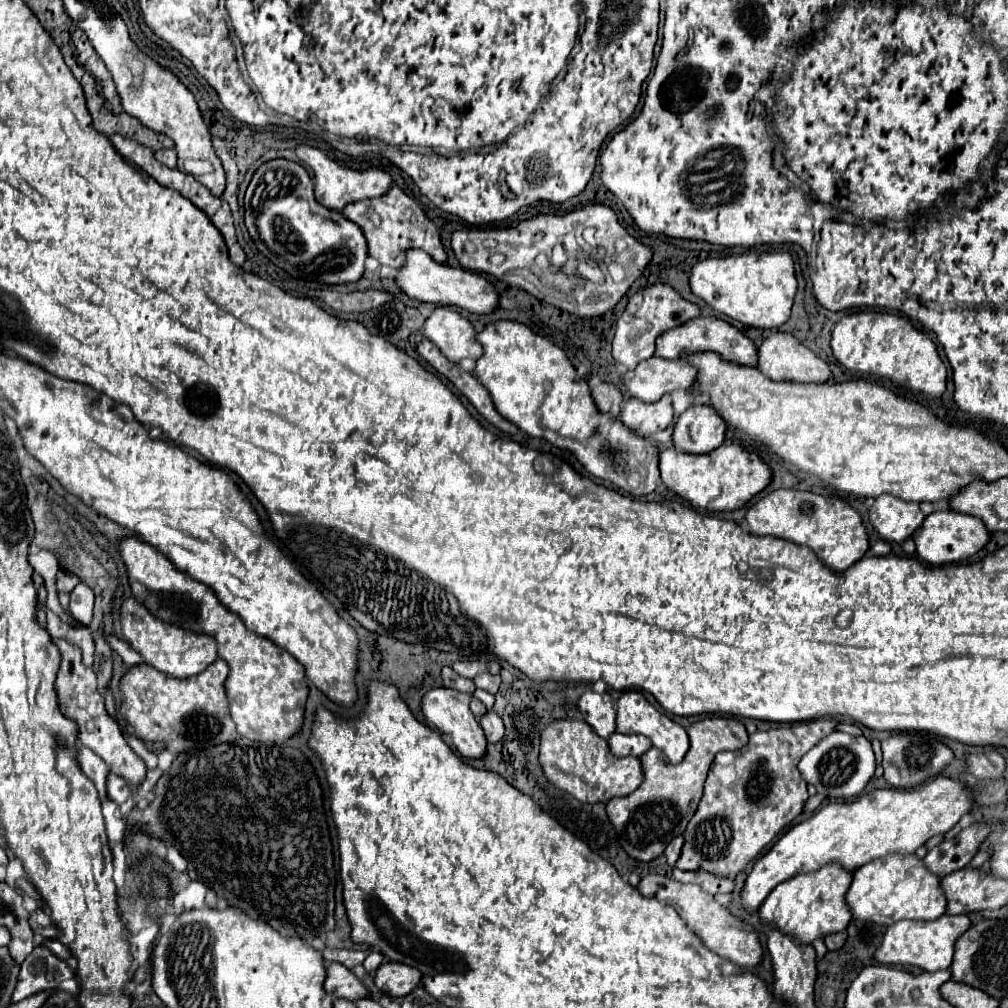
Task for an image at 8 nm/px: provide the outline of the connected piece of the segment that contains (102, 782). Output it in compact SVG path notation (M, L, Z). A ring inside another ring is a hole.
M78 746L78 762L82 772L94 782L94 786L98 788L98 794L102 800L108 800L106 794L106 778L108 778L108 766L104 766L104 762L86 746Z

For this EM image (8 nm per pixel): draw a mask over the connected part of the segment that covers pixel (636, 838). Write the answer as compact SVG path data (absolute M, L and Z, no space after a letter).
M726 716L700 720L688 728L688 734L690 750L680 764L674 766L670 762L664 762L660 756L656 756L656 748L650 748L644 756L640 756L644 780L638 790L624 798L612 798L606 804L608 818L620 838L620 846L636 860L650 862L658 858L664 852L666 844L684 832L702 798L702 786L714 754L722 750L742 748L748 742L744 724Z

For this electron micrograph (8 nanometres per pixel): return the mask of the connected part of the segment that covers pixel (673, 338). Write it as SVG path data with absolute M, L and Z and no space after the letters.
M716 316L694 318L694 322L684 322L684 326L676 326L676 330L668 330L668 334L660 334L660 338L656 338L656 356L660 358L678 358L682 352L704 352L704 350L718 352L724 360L736 364L756 366L756 344L750 338L746 338L738 328Z

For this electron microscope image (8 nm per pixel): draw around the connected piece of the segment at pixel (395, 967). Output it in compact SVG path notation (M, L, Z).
M382 962L374 974L374 984L384 994L406 996L418 986L420 976L422 974L412 966L400 962Z

